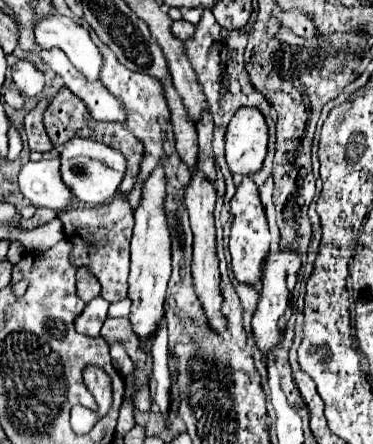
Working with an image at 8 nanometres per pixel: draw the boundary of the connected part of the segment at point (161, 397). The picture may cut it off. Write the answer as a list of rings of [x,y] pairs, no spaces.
[[[165,315],[155,331],[155,339],[153,339],[153,385],[155,385],[155,393],[153,399],[157,403],[157,407],[161,407],[161,413],[165,417],[165,413],[169,411],[169,387],[171,387],[171,379],[169,379],[169,345],[167,345],[167,325],[165,325]]]

